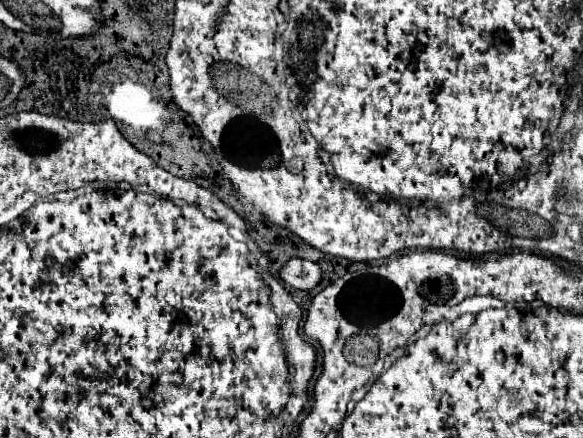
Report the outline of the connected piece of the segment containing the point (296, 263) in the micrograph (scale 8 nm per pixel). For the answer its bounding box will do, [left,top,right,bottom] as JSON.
[280,259,324,291]

